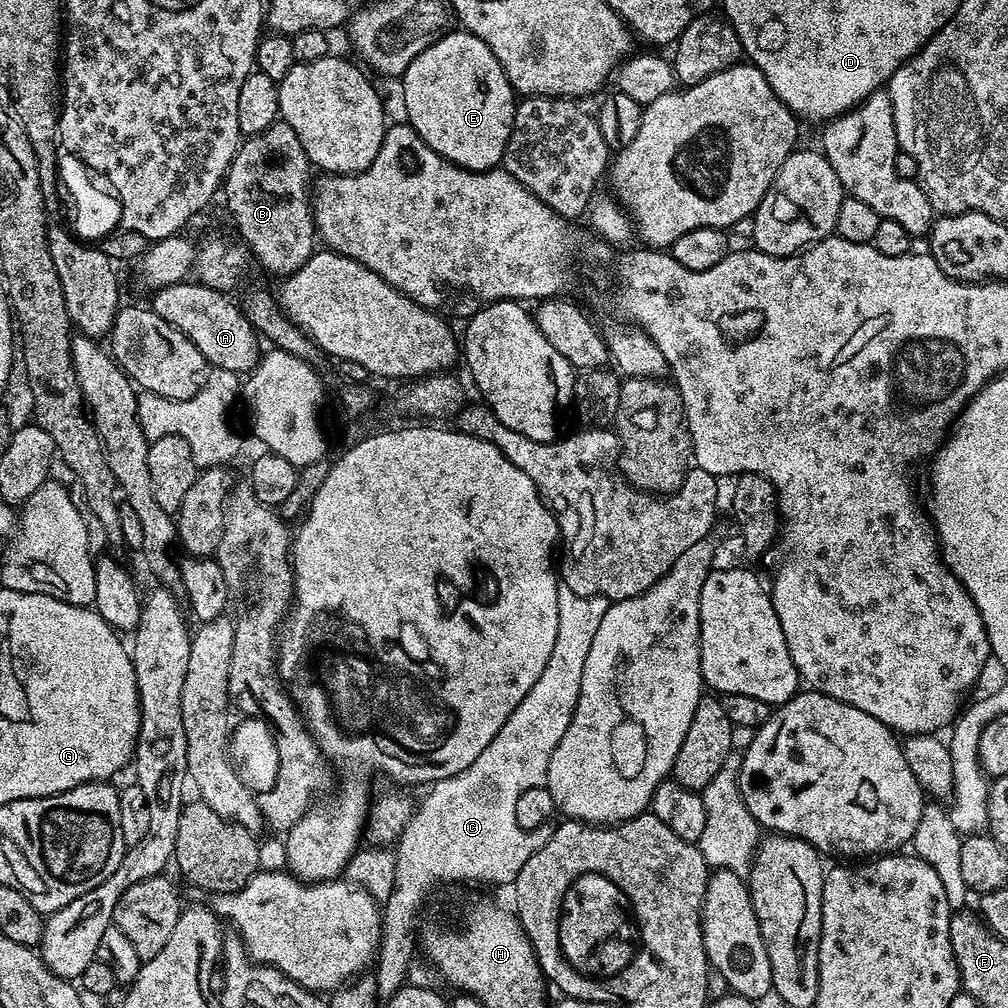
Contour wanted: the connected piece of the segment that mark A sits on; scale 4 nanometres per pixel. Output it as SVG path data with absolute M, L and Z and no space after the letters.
M185 282L155 289L151 295L152 311L170 322L170 326L182 330L182 334L186 334L186 338L190 338L194 346L202 350L213 369L221 368L237 374L247 374L260 363L261 337L248 320L243 307L237 301L235 304L229 293L219 292L199 282Z

